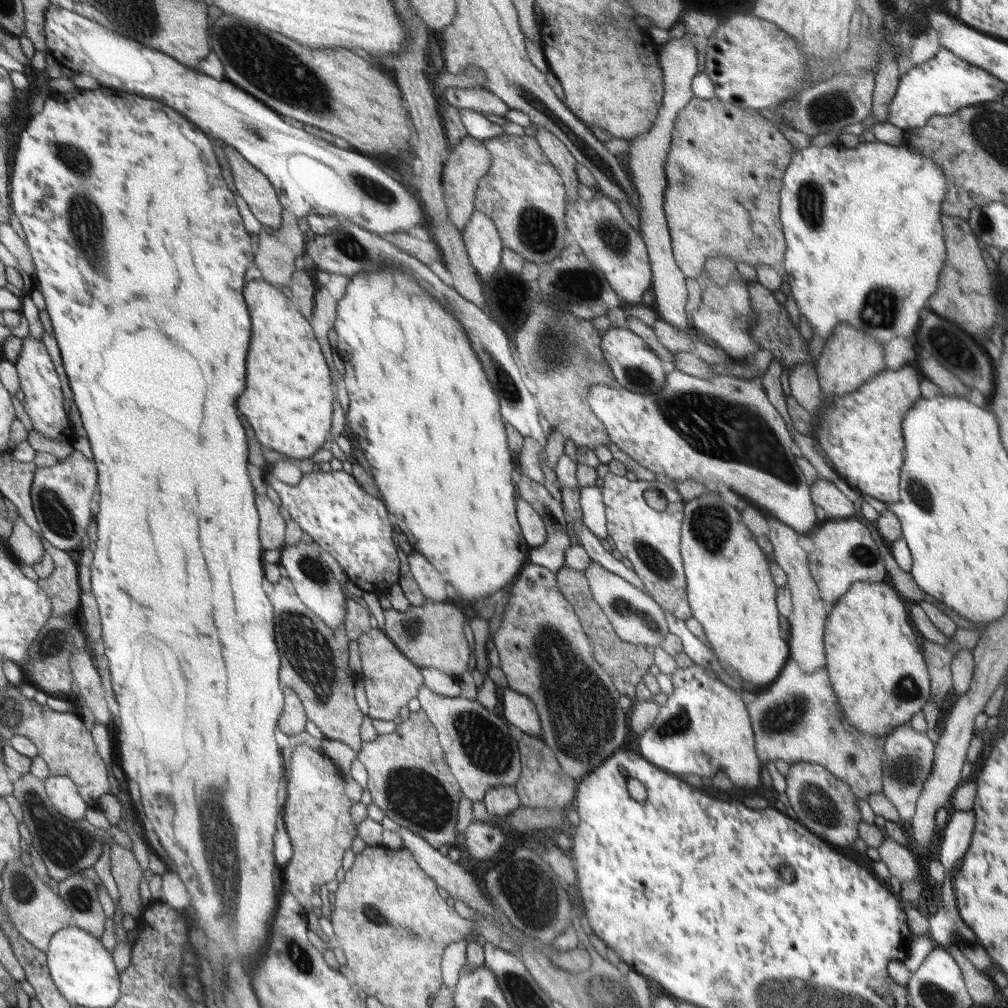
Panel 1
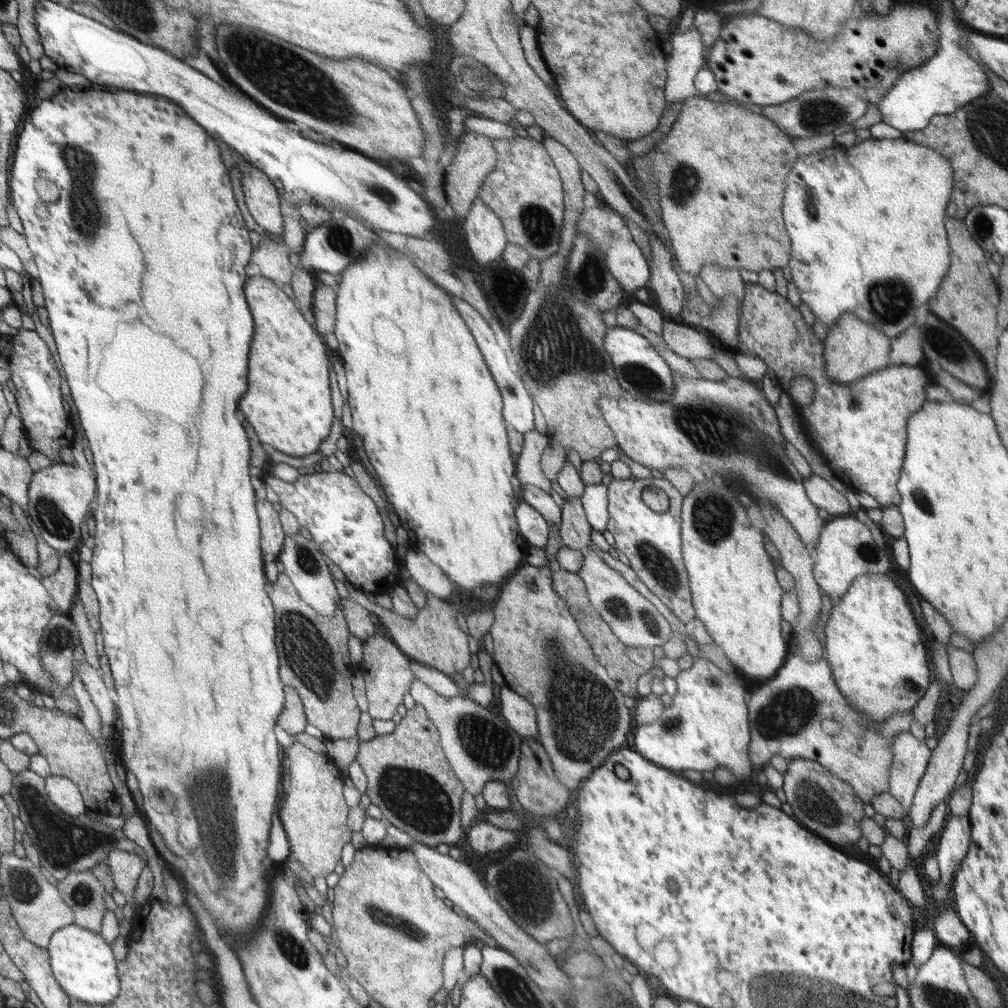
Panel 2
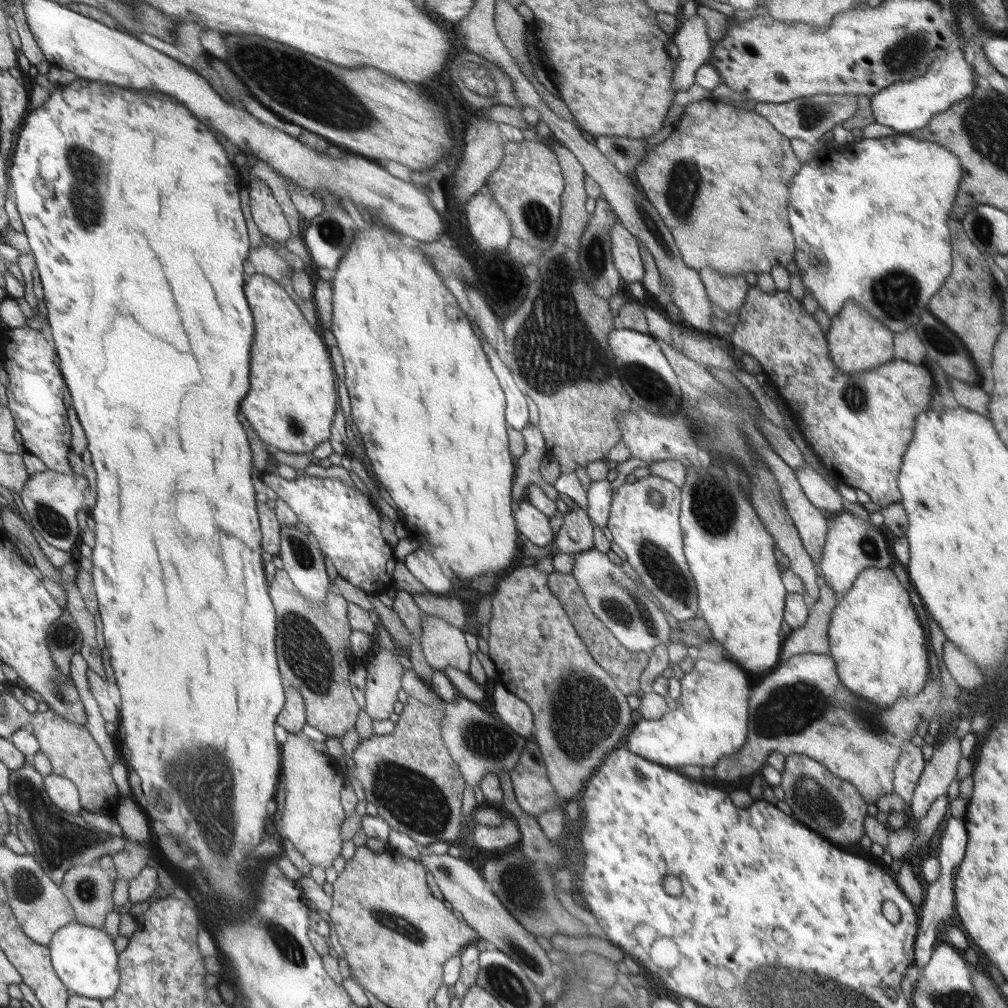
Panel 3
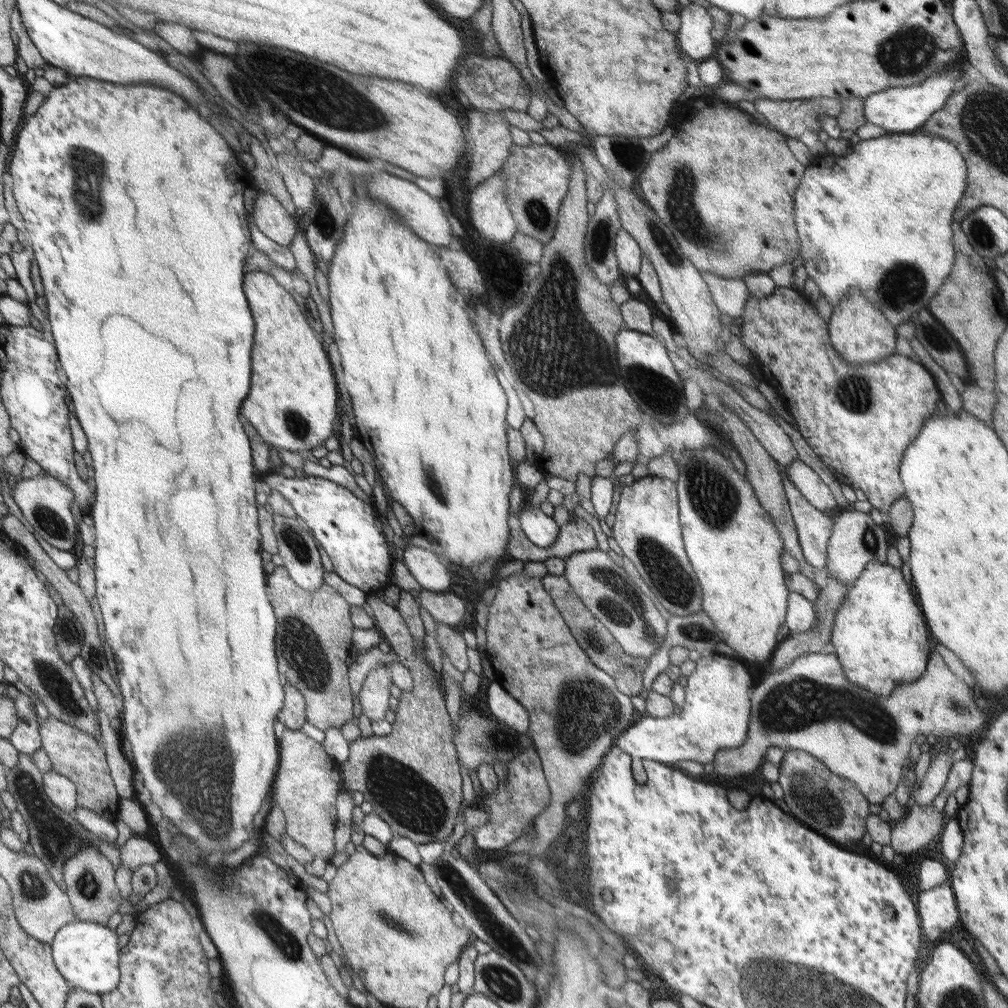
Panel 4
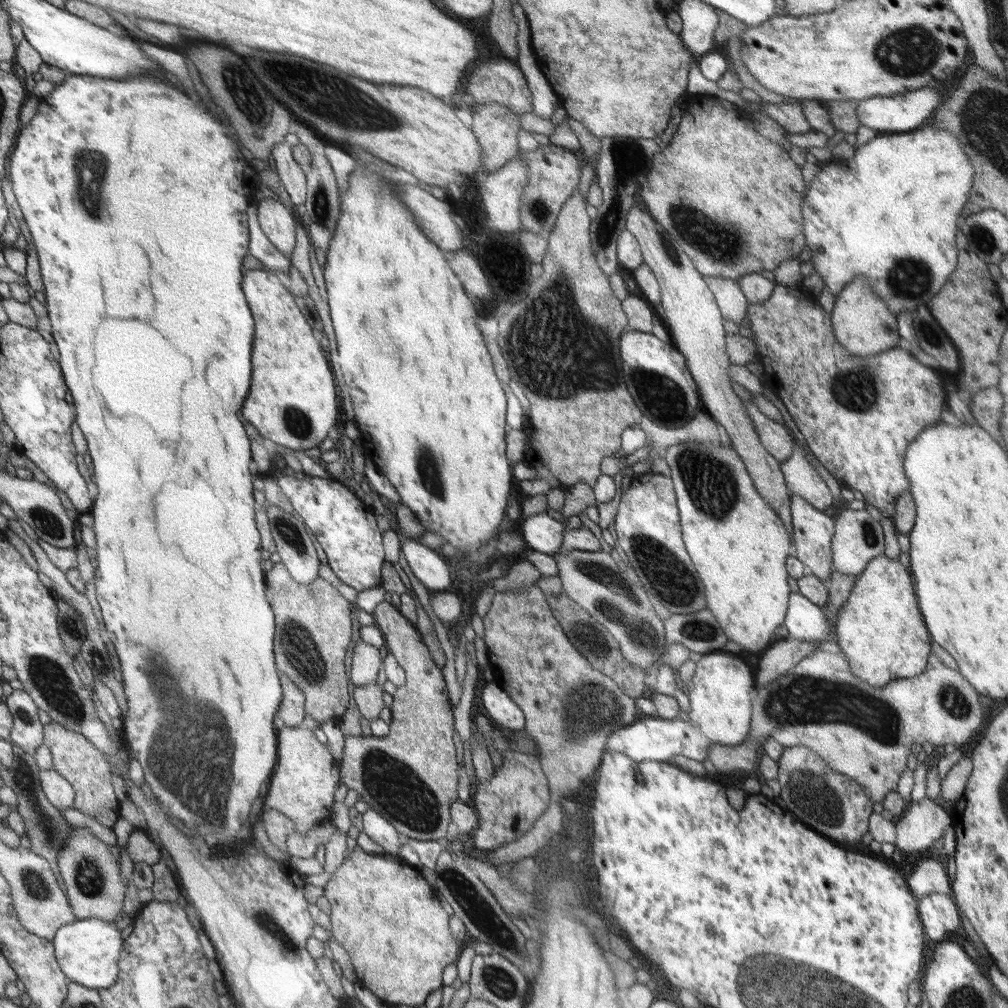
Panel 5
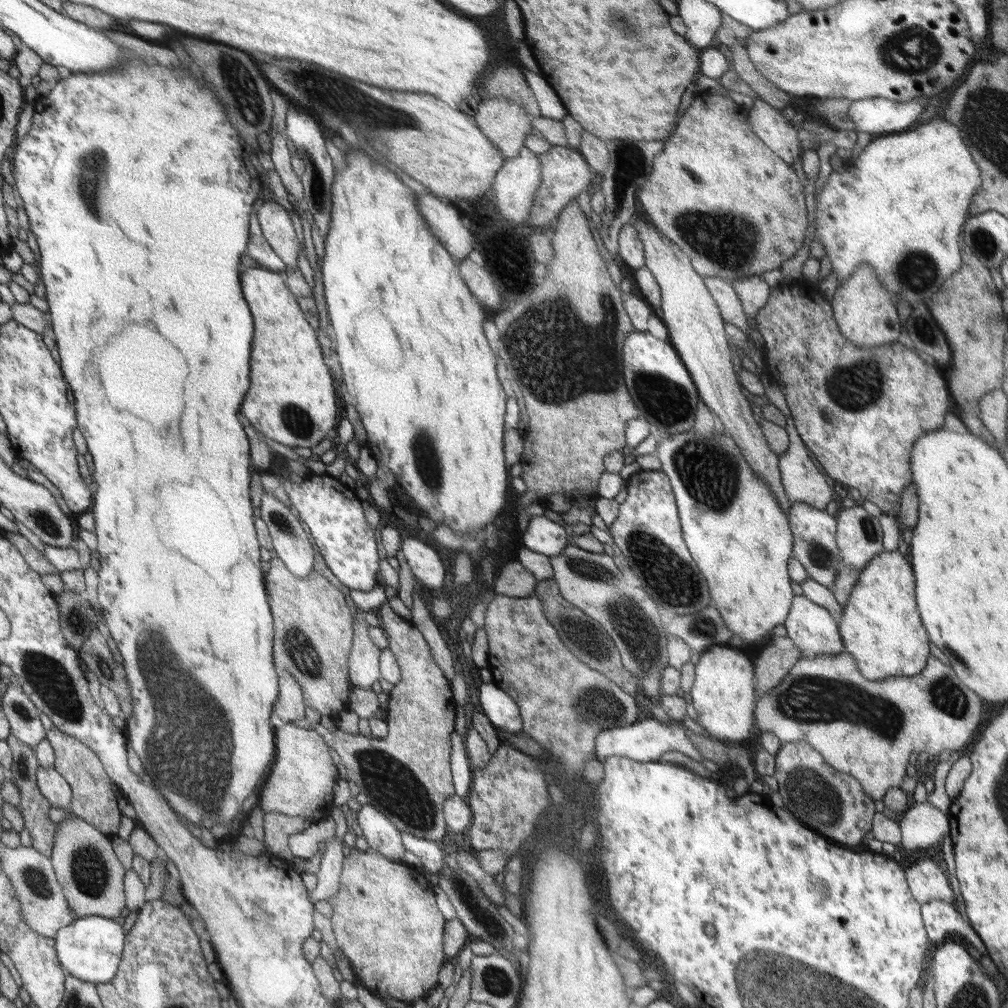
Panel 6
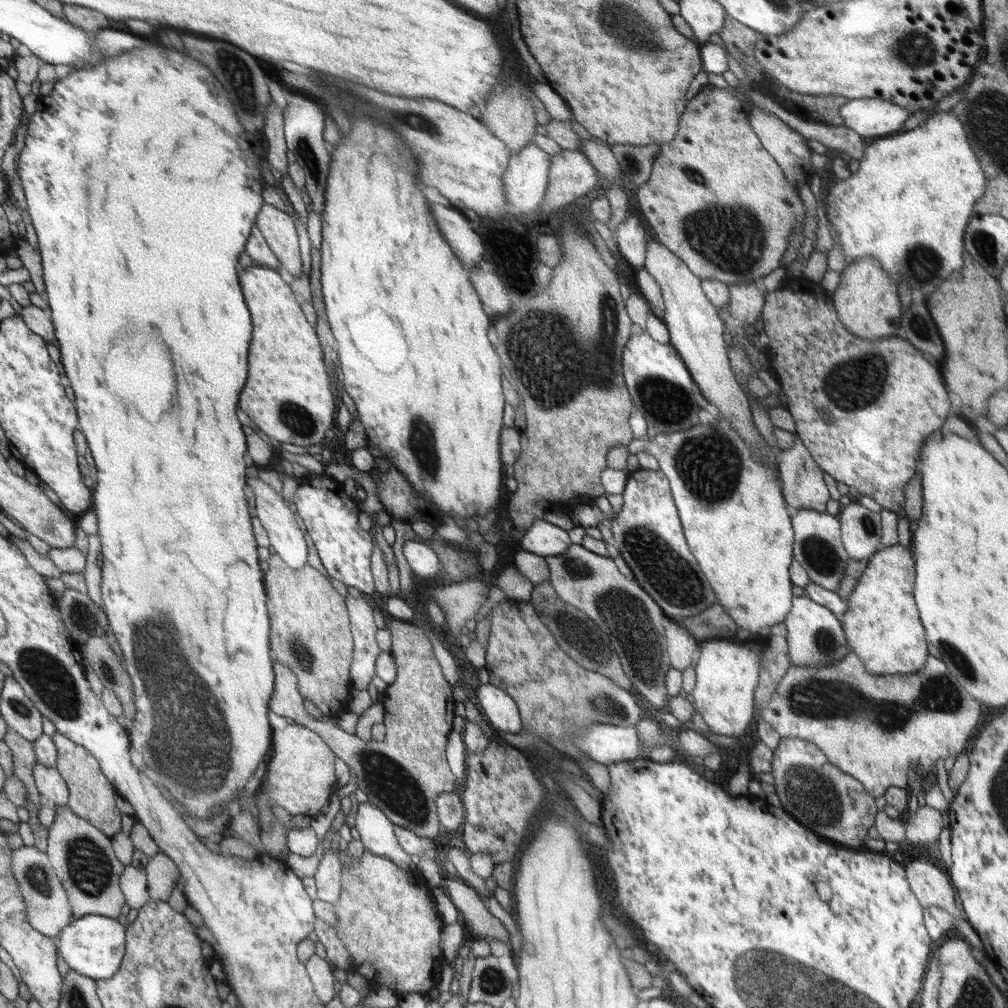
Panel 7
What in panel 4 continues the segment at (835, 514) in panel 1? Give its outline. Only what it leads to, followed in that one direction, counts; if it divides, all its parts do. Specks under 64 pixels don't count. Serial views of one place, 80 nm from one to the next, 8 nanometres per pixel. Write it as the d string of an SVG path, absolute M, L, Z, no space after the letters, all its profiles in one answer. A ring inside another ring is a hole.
M795 458L787 468L785 468L786 477L792 481L792 485L801 493L801 496L808 500L813 508L818 510L827 510L835 506L835 500L827 486L817 478L817 474L805 466L801 460Z

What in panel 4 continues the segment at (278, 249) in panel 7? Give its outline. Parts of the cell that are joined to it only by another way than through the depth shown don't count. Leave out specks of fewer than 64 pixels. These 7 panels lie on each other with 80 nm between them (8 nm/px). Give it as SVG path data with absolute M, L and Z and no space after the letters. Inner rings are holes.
M257 188L252 214L258 229L269 240L288 248L295 236L295 222L275 197Z

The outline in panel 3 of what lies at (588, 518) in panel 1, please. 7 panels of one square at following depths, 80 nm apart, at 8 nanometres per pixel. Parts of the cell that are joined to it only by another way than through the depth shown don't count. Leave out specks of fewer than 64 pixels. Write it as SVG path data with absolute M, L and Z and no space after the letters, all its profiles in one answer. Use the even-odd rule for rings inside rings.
M607 479L593 481L586 490L588 505L585 512L601 529L606 529L608 514L611 510L612 492L609 484Z

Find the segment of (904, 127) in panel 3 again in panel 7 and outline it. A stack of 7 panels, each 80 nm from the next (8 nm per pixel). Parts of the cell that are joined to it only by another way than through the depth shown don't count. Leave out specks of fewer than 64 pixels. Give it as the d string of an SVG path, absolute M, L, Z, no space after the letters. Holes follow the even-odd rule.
M880 98L847 99L847 102L838 108L838 111L843 119L843 125L853 130L860 137L867 138L866 141L874 139L875 136L877 138L879 136L885 137L885 134L895 132L907 120L907 116L913 112L909 108L901 108L900 105L891 104L889 101Z

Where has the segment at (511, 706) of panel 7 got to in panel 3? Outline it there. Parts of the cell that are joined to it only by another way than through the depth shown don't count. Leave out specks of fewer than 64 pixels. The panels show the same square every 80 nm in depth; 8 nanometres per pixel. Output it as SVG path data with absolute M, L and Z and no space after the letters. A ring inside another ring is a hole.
M495 682L491 692L491 704L499 720L508 724L519 736L530 739L534 721L531 709L523 700L509 692L500 682Z

